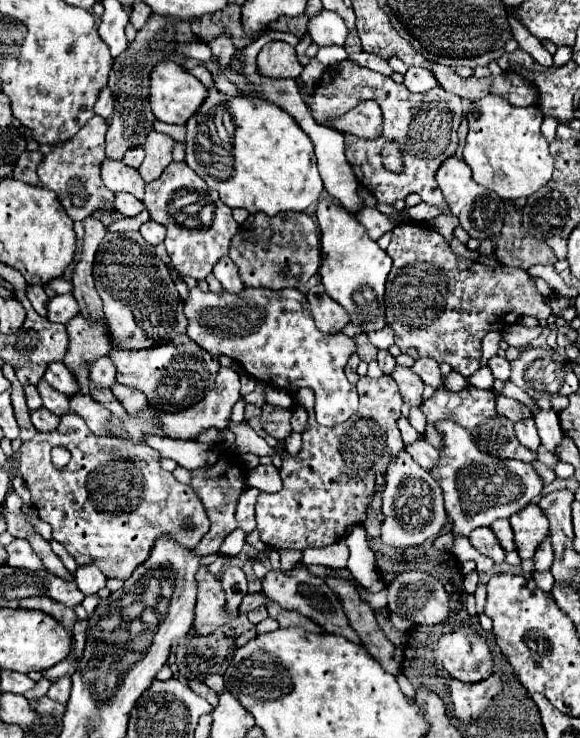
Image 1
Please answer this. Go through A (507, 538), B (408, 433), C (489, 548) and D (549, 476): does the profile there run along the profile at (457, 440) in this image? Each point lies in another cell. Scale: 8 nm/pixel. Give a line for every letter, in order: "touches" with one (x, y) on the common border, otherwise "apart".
A: touches (497, 519)
B: apart
C: touches (478, 528)
D: touches (538, 475)

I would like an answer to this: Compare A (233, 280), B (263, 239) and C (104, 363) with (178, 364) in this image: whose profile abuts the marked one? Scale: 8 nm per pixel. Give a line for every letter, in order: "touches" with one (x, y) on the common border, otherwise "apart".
A: apart
B: apart
C: touches (115, 368)

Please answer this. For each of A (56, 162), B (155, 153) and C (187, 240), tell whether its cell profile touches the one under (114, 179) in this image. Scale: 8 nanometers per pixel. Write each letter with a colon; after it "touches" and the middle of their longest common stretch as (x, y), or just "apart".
A: touches (102, 180)
B: touches (140, 175)
C: touches (143, 190)

